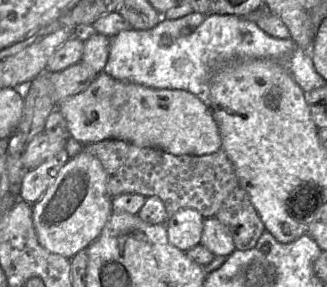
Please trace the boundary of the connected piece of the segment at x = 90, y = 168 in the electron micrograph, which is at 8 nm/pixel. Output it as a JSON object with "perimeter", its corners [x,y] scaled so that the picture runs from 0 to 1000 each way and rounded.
{"perimeter":[[[248,526],[214,551],[128,686],[98,714],[98,767],[122,854],[211,902],[275,857],[346,742],[343,683],[324,634],[324,599],[291,544]]]}

